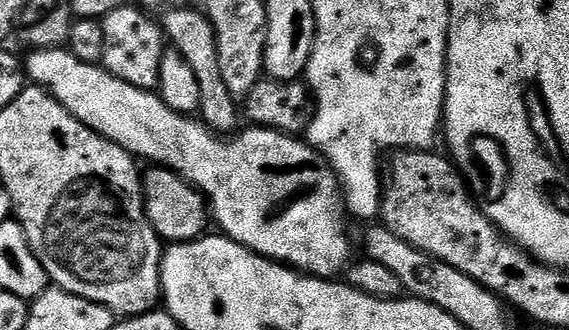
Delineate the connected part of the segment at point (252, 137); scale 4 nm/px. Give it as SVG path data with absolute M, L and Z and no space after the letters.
M66 47L37 49L26 55L26 76L30 80L32 77L35 80L32 82L38 88L46 89L57 99L57 103L61 103L61 107L65 107L65 111L69 111L69 115L73 115L85 127L109 139L132 157L144 157L151 161L147 163L171 169L195 186L207 198L214 224L219 224L223 228L220 230L232 241L244 245L246 249L252 249L262 257L298 269L312 277L335 279L348 268L352 260L351 241L347 238L348 218L345 216L345 198L339 176L306 140L278 133L276 129L258 127L247 127L247 130L244 128L234 135L220 136L215 130L208 129L202 120L192 119L170 109L159 98L158 92L133 87L133 83L117 79L102 64L90 65L77 59L77 55L73 55Z

